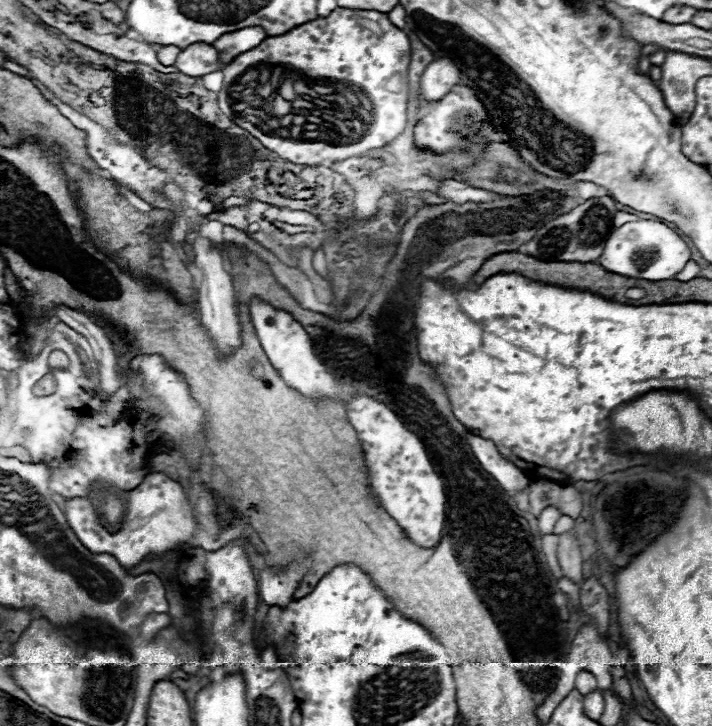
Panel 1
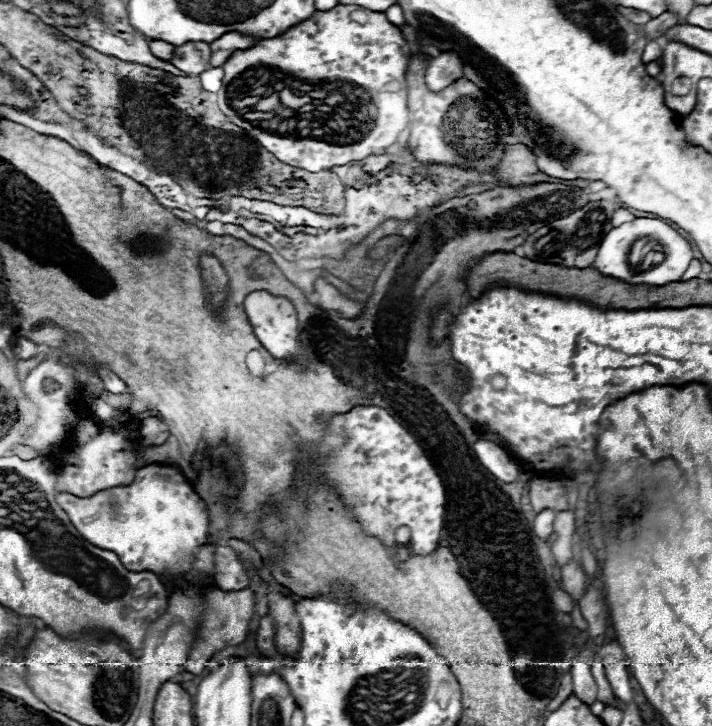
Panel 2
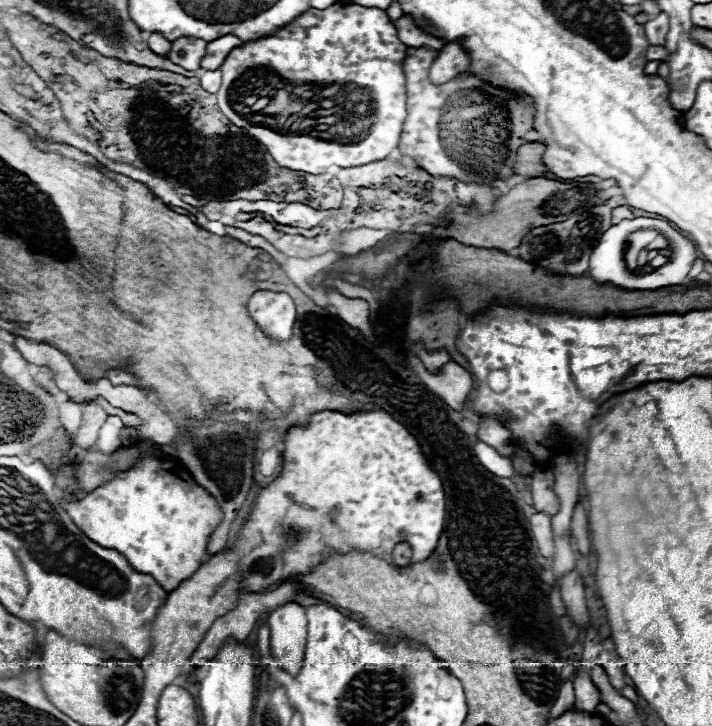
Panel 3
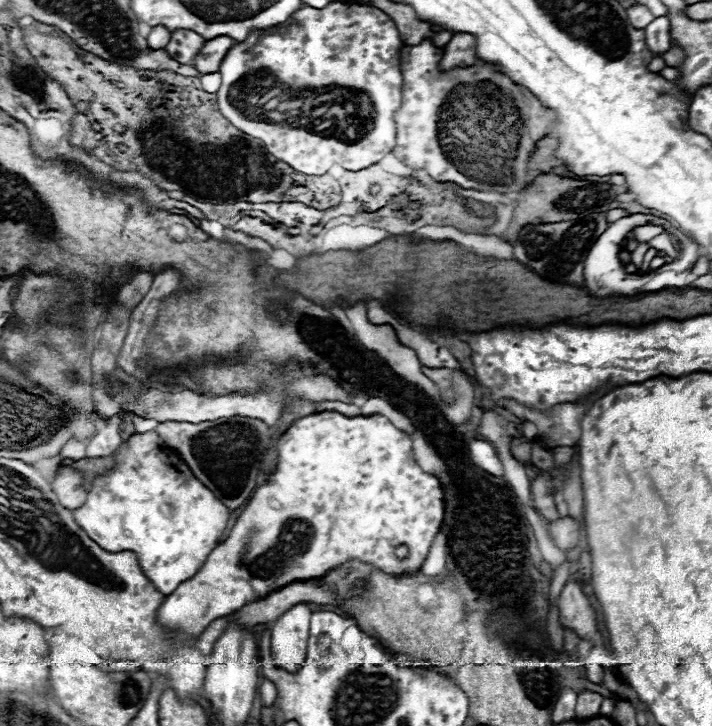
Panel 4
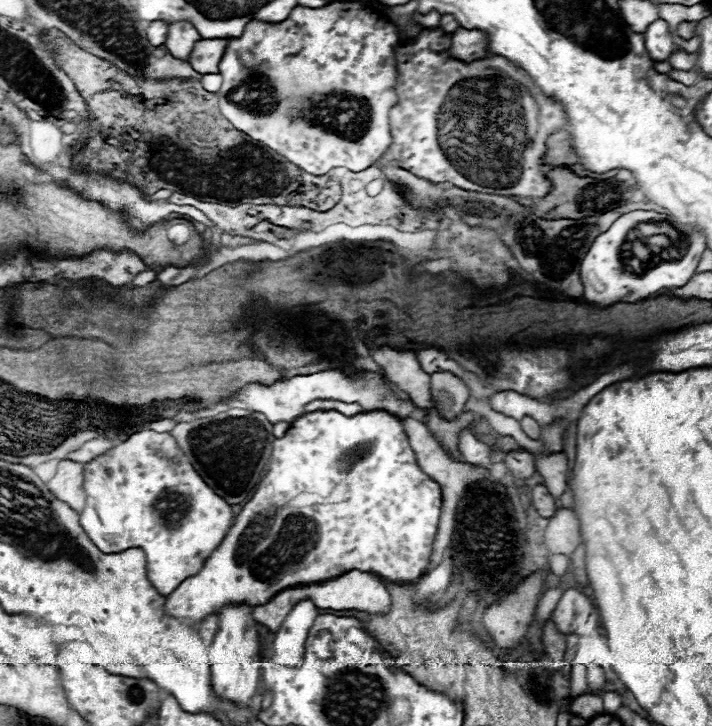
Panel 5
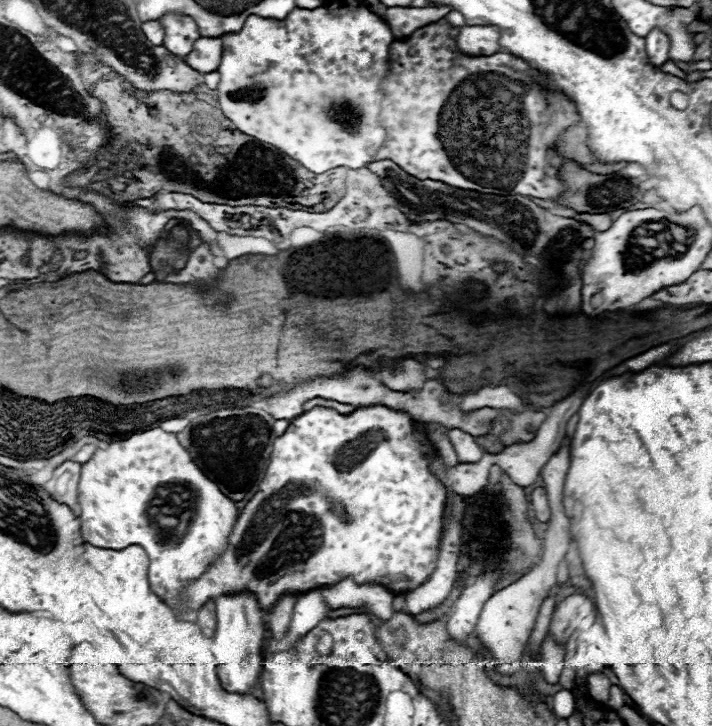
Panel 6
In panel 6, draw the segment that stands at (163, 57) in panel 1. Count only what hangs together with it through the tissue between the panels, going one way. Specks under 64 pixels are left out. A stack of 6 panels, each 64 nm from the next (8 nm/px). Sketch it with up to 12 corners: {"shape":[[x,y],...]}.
{"shape":[[158,20],[144,22],[146,38],[154,46],[164,40],[164,28]]}

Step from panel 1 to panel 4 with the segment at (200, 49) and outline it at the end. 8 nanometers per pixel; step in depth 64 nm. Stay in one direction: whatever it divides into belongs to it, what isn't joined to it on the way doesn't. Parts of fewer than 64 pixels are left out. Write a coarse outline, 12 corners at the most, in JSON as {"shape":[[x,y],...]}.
{"shape":[[176,30],[166,52],[180,64],[194,62],[204,38]]}

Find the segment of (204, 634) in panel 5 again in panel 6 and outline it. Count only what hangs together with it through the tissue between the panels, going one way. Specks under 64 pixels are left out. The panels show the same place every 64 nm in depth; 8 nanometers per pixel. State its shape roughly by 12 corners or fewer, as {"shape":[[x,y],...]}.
{"shape":[[212,602],[200,610],[196,624],[208,638],[216,630]]}

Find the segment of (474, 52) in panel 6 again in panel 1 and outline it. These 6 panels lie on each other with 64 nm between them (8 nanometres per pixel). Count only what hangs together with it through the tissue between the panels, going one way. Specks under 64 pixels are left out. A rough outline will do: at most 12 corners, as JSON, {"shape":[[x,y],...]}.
{"shape":[[436,58],[420,76],[420,94],[442,100],[460,82],[450,58]]}

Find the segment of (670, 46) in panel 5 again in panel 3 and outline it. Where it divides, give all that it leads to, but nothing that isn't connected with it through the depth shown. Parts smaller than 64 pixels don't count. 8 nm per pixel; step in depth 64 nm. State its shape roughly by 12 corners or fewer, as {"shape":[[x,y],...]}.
{"shape":[[660,12],[644,24],[646,38],[654,46],[664,44],[668,16]]}

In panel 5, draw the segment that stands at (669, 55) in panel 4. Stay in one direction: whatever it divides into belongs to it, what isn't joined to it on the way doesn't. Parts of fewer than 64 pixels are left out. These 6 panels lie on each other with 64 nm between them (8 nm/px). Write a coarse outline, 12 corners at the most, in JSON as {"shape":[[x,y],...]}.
{"shape":[[674,50],[668,58],[676,70],[690,70],[696,54]]}

